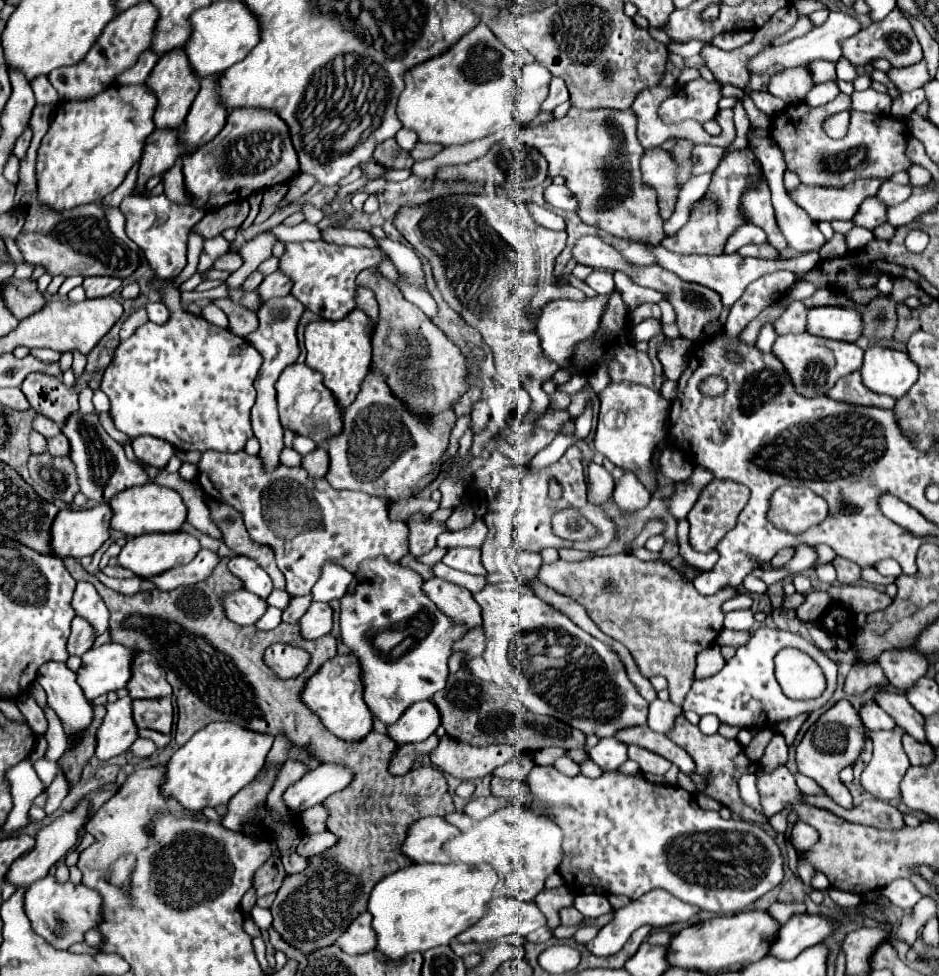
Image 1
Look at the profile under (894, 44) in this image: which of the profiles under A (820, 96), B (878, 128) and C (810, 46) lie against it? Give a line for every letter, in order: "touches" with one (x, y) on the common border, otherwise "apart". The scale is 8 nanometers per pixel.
A: apart
B: apart
C: touches (846, 39)

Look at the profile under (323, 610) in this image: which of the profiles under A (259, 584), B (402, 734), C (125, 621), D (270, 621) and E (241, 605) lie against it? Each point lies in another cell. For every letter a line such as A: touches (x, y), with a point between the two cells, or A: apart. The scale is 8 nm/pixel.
A: apart
B: apart
C: touches (309, 639)
D: apart
E: apart

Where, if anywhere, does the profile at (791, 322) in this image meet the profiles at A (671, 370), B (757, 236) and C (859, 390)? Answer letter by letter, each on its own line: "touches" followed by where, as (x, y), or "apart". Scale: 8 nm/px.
A: apart
B: apart
C: apart

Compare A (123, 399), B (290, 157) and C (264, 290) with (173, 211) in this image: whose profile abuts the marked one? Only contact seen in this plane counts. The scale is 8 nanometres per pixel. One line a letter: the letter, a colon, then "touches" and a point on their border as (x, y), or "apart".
A: touches (163, 279)
B: touches (198, 207)
C: apart

